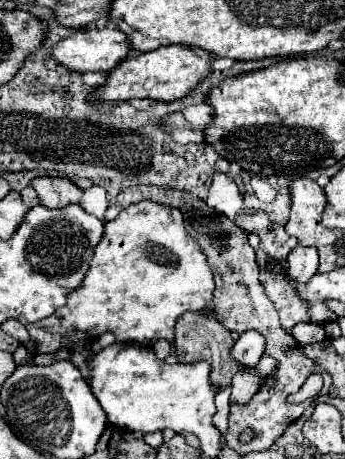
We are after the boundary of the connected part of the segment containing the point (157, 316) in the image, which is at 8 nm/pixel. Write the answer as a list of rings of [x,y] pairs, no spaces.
[[[139,201],[123,209],[113,221],[105,223],[103,237],[93,251],[85,279],[81,287],[67,295],[67,303],[53,315],[39,323],[29,323],[27,327],[33,329],[31,337],[35,341],[35,351],[49,355],[81,341],[97,341],[105,333],[113,333],[117,343],[151,345],[157,339],[167,339],[171,343],[177,317],[185,311],[205,309],[213,297],[213,289],[213,271],[199,245],[185,233],[181,209],[153,201]]]

